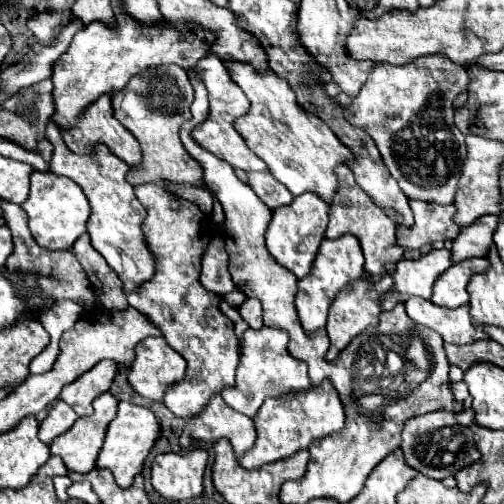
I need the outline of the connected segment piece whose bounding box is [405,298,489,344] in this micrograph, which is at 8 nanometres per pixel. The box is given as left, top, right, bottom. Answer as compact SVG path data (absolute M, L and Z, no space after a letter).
M409 298L405 302L405 310L413 322L439 332L449 344L471 344L475 340L489 338L481 326L471 324L469 304L459 308L445 308L425 298Z

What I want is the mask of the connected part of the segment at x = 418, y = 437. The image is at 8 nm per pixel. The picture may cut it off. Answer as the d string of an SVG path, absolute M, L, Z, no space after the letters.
M429 412L405 422L405 428L401 432L401 448L411 468L419 470L423 476L443 480L447 476L455 476L463 466L469 466L479 458L479 452L473 442L473 428L461 426L455 416L455 412Z

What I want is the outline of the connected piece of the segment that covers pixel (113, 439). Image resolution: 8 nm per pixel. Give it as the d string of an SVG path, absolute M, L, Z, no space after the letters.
M119 402L117 416L107 428L103 448L101 448L99 458L97 458L97 468L99 470L105 470L105 468L111 470L111 474L113 474L119 488L131 486L135 474L141 472L143 462L145 462L153 442L157 440L157 436L159 436L159 424L157 424L151 410L135 406L131 402Z

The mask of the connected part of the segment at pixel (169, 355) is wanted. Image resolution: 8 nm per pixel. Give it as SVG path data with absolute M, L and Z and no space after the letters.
M145 338L135 348L129 384L137 394L161 402L167 390L185 378L185 360L165 338Z

